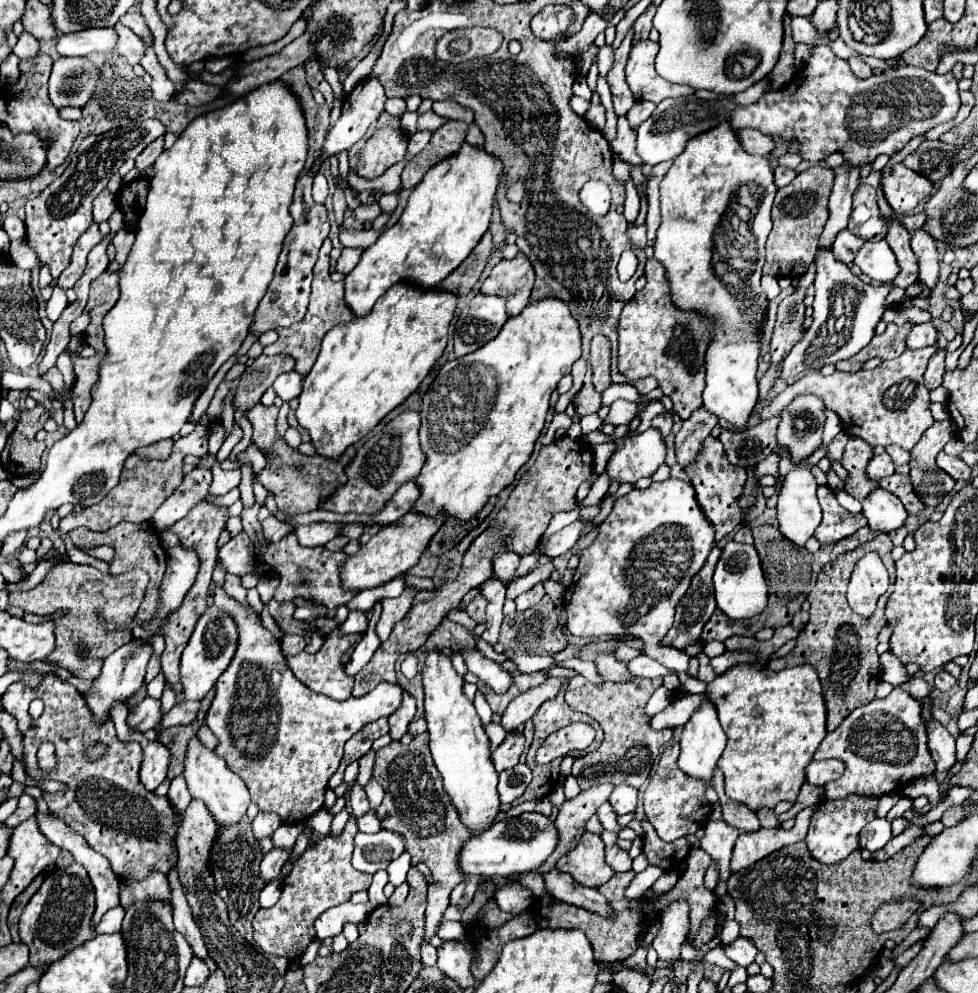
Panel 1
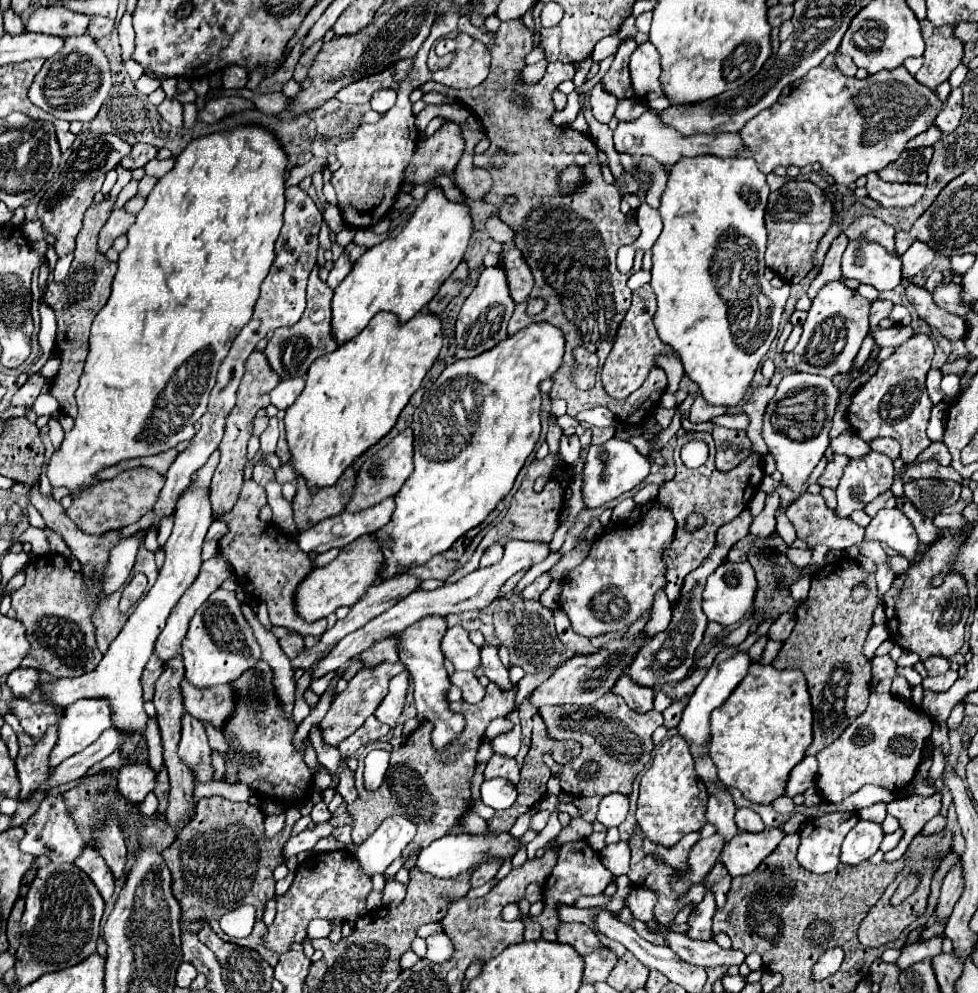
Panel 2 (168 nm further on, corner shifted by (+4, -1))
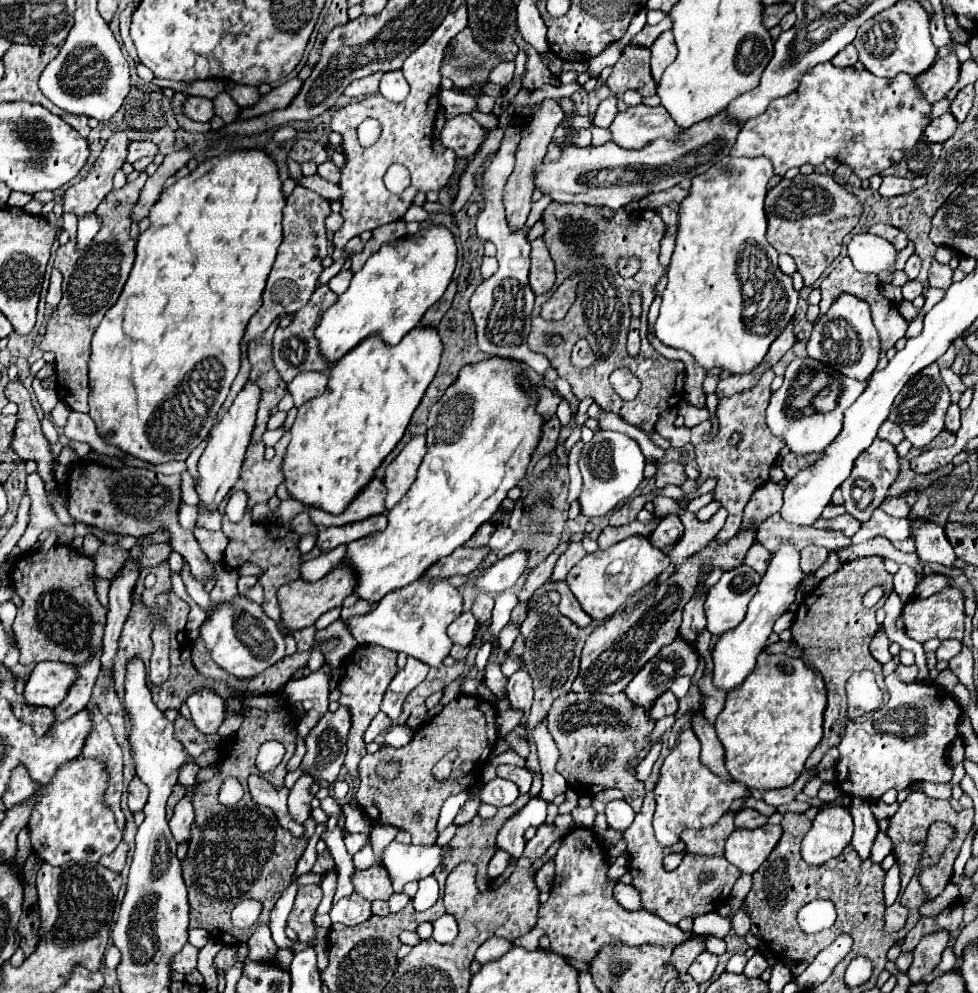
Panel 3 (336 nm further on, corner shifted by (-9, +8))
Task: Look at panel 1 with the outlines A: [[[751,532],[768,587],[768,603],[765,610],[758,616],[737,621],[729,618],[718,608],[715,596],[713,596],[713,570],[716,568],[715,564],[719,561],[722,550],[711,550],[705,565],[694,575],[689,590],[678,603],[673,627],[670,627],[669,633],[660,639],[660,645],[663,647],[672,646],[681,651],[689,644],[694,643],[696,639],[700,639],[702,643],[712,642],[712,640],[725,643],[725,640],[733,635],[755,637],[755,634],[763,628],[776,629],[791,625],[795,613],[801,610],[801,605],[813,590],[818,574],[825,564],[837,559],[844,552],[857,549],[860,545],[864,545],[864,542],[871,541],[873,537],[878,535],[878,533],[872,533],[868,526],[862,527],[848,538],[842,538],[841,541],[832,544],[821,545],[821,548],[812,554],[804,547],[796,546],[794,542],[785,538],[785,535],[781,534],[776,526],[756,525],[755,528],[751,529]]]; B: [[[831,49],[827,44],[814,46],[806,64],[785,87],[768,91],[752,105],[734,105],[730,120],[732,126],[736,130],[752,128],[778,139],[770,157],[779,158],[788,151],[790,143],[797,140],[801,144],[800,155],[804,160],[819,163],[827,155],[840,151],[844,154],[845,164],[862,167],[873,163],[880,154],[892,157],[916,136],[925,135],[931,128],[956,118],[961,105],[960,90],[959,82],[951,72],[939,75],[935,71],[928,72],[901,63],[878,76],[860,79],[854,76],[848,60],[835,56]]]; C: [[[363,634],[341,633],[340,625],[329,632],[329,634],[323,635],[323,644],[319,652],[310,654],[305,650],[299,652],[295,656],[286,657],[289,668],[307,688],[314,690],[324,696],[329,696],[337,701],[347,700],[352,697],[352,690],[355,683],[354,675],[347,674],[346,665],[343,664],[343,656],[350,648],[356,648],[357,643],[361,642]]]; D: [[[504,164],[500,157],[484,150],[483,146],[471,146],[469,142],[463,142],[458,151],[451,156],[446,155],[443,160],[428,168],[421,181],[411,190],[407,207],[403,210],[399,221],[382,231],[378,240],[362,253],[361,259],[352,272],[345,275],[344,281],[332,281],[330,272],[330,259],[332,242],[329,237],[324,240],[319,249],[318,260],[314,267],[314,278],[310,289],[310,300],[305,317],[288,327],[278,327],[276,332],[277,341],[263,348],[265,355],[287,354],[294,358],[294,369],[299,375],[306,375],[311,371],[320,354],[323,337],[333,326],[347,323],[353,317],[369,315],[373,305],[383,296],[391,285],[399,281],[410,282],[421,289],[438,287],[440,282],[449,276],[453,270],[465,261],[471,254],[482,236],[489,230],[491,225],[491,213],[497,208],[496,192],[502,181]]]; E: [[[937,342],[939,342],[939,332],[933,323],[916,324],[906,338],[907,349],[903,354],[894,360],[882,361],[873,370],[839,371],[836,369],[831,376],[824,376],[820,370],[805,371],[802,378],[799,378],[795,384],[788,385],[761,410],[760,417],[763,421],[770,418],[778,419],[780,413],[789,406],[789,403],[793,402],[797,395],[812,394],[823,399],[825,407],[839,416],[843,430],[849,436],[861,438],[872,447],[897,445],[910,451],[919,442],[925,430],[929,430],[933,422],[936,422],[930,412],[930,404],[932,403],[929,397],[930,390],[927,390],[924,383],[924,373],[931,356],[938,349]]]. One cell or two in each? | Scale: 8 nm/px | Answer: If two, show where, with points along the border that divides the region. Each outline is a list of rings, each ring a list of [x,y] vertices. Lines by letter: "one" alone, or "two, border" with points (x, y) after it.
A: two, border (717, 606), (704, 623), (700, 638)
B: one
C: one
D: two, border (344, 281), (344, 302), (354, 316)
E: two, border (936, 345), (930, 344), (917, 349), (907, 349)

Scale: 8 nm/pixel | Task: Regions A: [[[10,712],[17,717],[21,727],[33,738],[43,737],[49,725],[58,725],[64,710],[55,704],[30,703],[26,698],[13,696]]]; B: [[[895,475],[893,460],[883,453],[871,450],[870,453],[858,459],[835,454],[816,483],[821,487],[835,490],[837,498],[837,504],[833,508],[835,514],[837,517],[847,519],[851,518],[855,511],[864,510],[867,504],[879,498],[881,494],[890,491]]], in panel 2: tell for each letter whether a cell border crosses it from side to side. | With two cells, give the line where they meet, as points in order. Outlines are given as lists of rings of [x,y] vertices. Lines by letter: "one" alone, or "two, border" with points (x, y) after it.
A: one
B: two, border (850, 458), (844, 465), (840, 479), (833, 489)

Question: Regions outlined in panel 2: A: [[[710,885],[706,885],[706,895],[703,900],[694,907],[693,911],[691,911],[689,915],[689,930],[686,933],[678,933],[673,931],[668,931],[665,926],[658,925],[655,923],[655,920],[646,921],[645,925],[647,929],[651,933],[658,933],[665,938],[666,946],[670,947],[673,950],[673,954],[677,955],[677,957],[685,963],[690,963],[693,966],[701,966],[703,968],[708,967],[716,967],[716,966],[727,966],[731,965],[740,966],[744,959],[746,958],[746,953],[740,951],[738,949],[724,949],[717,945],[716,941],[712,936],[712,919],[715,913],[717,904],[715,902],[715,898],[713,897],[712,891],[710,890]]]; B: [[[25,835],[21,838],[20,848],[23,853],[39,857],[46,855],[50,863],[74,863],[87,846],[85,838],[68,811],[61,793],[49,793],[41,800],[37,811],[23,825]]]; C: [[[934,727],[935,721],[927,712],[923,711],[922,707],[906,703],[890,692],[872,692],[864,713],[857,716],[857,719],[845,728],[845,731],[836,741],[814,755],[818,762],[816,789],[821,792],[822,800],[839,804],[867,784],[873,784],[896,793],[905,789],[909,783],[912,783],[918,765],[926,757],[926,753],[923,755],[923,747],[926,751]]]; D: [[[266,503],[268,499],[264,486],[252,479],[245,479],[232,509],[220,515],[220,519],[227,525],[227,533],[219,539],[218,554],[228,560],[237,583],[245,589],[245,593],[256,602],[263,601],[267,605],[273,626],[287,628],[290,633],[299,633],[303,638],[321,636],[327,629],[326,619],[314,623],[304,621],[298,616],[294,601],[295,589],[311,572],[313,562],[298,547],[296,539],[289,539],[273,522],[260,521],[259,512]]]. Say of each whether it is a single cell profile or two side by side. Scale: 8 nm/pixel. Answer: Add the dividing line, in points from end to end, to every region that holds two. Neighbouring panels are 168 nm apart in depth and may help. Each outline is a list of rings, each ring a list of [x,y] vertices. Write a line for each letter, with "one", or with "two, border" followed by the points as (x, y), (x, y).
A: two, border (684, 934), (691, 938), (703, 940), (712, 938)
B: one
C: one
D: one

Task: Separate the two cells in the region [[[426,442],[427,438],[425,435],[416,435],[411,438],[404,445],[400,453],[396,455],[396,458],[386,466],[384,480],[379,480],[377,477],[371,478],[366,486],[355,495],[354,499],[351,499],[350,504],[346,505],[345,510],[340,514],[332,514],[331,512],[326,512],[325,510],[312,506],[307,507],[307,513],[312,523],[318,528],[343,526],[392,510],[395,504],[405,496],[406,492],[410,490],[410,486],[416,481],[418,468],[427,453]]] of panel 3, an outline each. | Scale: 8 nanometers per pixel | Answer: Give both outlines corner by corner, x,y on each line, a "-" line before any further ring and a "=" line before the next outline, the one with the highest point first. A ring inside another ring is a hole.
416,435
407,442
396,458
386,466
384,486
387,494
384,502
385,511
392,510
395,504
410,490
417,478
417,471
427,453
427,438
=
373,477
351,499
345,510
340,514
332,514
316,507
307,507
308,516
318,528
329,526
343,526
351,522
361,521
364,518
385,513
384,502
386,499
386,488
382,480

